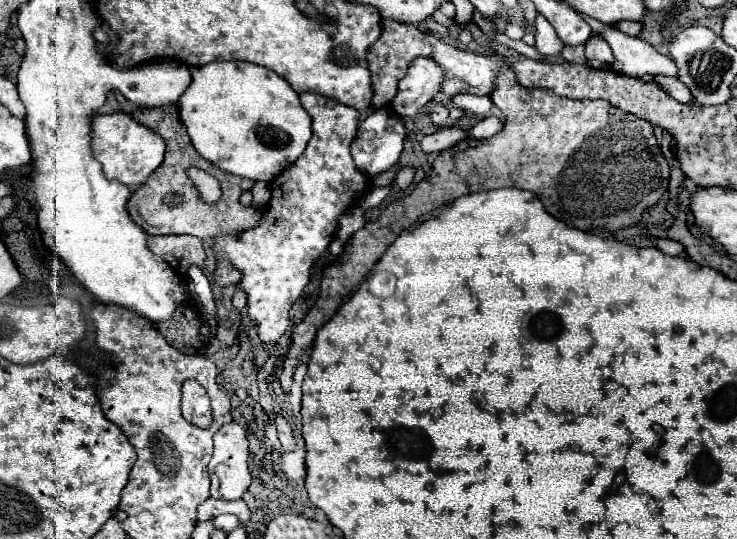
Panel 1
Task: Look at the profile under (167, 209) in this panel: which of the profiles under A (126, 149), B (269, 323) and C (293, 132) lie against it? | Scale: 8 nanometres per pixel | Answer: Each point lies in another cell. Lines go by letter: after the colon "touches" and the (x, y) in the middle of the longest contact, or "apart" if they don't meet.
A: touches (164, 152)
B: touches (228, 234)
C: touches (202, 155)

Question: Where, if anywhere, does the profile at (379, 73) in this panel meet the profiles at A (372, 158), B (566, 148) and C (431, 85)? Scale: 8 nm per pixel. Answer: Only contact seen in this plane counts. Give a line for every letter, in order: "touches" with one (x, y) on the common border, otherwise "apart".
A: touches (379, 108)
B: touches (495, 75)
C: touches (408, 68)

